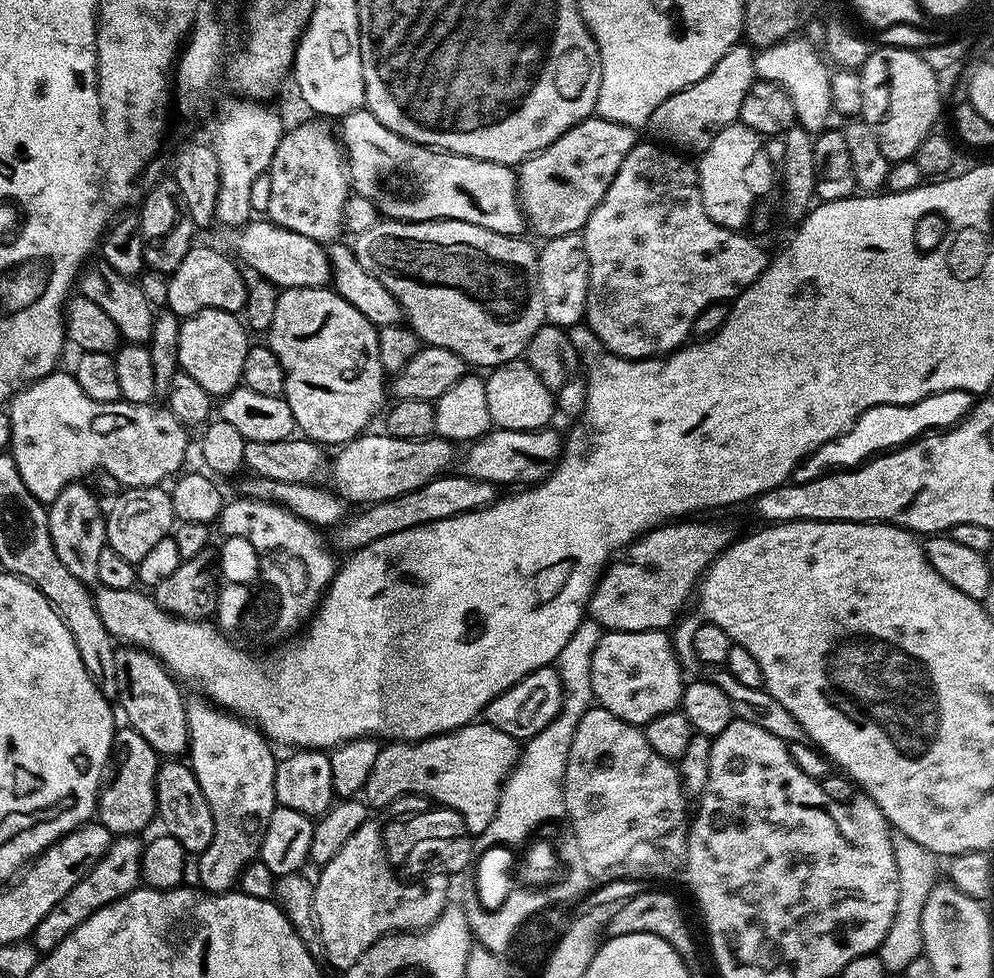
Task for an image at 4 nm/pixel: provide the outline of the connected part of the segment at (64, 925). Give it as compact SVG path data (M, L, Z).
M117 837L103 856L94 863L91 871L80 879L64 897L60 898L52 911L42 918L42 922L30 937L37 953L53 952L60 945L60 941L81 925L90 914L120 900L126 893L139 887L142 872L142 844L138 841L137 837Z

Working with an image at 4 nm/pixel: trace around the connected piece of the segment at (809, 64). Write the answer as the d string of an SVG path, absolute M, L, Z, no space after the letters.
M793 38L759 49L756 52L756 75L761 80L772 81L784 88L793 103L795 123L799 127L813 134L819 134L829 127L828 119L834 116L830 98L832 72L825 57L816 52L808 40Z

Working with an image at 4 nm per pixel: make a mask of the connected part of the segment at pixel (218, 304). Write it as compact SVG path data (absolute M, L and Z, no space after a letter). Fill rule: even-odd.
M193 246L186 254L186 258L182 258L179 266L167 277L167 311L181 318L196 315L202 310L243 313L248 293L248 280L243 276L245 273L241 265L231 255L228 256L223 256L216 248Z

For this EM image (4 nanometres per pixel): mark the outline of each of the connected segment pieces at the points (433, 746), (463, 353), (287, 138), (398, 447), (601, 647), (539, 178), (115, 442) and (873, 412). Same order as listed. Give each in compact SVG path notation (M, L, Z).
M480 723L466 724L454 732L443 732L427 740L385 743L364 787L368 806L385 809L402 795L416 793L457 811L469 833L484 832L496 816L500 789L518 763L518 748L516 750L515 742L502 729Z
M384 218L374 226L370 226L370 230L359 233L355 240L354 251L358 262L362 262L362 266L366 266L366 270L370 270L370 274L374 274L374 278L378 278L378 282L382 282L382 286L386 286L386 290L390 290L390 294L394 294L407 323L420 335L421 341L433 348L445 348L454 354L458 354L464 359L465 365L477 364L478 367L484 368L480 370L491 370L499 368L501 364L509 364L511 360L521 359L525 355L530 338L534 338L534 334L546 322L544 319L544 299L542 298L540 275L538 274L538 252L535 247L532 249L527 244L527 239L498 234L494 230L486 230L482 226L474 226L470 222L462 222L461 220L414 222L413 220Z
M310 118L294 128L289 127L278 142L278 150L274 150L274 158L268 167L270 174L270 206L266 216L273 224L286 230L294 230L294 234L306 234L306 238L314 238L321 245L327 246L341 239L340 232L345 231L344 207L350 195L350 181L346 167L346 153L337 137L328 128L327 121Z
M361 434L339 449L332 464L332 484L337 496L345 501L367 506L383 500L393 500L413 492L445 471L448 464L449 441L443 438L403 440L387 434Z
M608 630L601 635L592 662L592 688L599 707L637 726L646 726L654 718L675 713L681 707L686 679L680 673L680 660L668 635L664 630Z
M589 118L575 124L562 138L528 157L518 168L520 203L526 224L540 238L580 232L590 214L602 202L622 158L638 142L637 129L618 122Z
M57 370L20 389L12 397L6 411L12 427L10 455L26 482L26 490L41 498L55 498L73 482L101 468L118 483L129 488L155 488L163 485L167 476L175 477L181 471L180 463L188 452L189 429L184 427L166 406L155 408L155 403L131 404L126 399L98 402L78 386L71 371Z
M946 391L932 393L914 404L883 404L870 407L840 436L828 440L811 452L795 468L792 478L796 484L809 484L839 468L855 467L874 455L894 450L915 441L924 433L946 430L962 421L975 405L971 392Z

